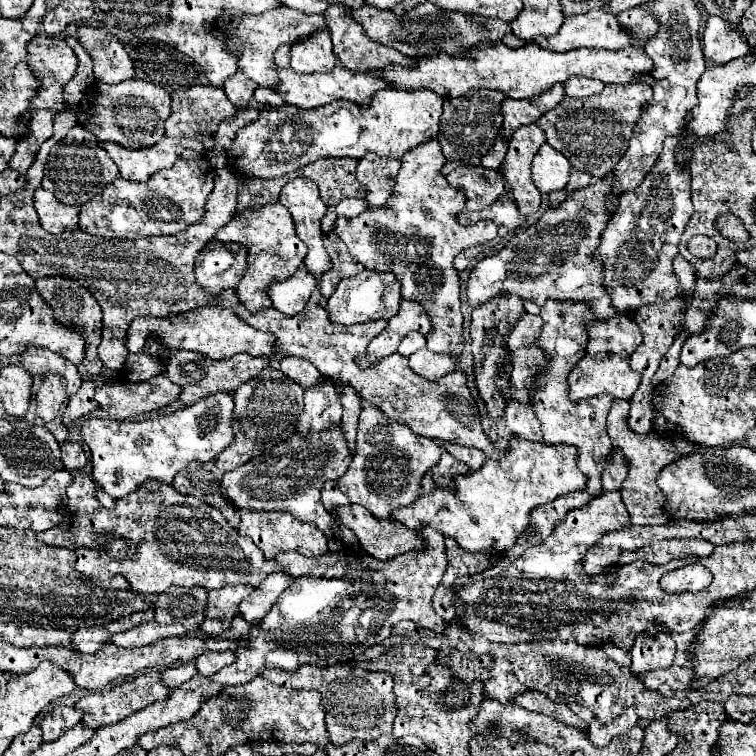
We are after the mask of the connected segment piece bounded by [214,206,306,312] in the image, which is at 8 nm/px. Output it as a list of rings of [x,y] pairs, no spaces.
[[[260,206],[246,210],[246,214],[236,214],[222,230],[214,234],[214,238],[220,242],[240,242],[248,248],[248,270],[236,292],[252,312],[272,306],[270,298],[266,296],[266,286],[272,280],[290,278],[306,256],[306,244],[296,238],[292,216],[284,206]]]

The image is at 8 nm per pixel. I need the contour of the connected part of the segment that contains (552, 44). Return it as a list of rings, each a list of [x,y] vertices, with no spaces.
[[[590,10],[586,14],[576,14],[572,18],[566,18],[556,36],[550,36],[550,38],[540,36],[536,44],[540,44],[546,50],[568,52],[568,50],[574,50],[574,48],[606,48],[606,50],[622,50],[626,46],[642,46],[644,48],[646,42],[634,38],[632,34],[626,34],[626,30],[622,30],[616,16],[606,14],[604,10]]]

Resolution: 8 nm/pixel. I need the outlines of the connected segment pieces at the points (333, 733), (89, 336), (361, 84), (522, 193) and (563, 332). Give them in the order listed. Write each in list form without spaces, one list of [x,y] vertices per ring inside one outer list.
[[[338,664],[302,666],[292,674],[282,674],[272,668],[266,668],[258,676],[266,678],[268,682],[278,682],[286,688],[318,690],[322,694],[322,706],[326,706],[326,728],[334,744],[346,744],[352,740],[376,740],[380,732],[388,732],[392,728],[392,722],[398,712],[394,706],[392,692],[394,678],[386,672],[368,672],[350,664]]]
[[[48,276],[42,280],[36,280],[36,288],[42,294],[42,298],[54,308],[54,316],[60,322],[68,322],[74,324],[78,328],[78,334],[86,340],[86,352],[84,352],[84,360],[82,366],[90,376],[100,376],[102,374],[102,360],[98,358],[98,342],[100,342],[100,334],[102,334],[102,310],[98,306],[98,302],[94,300],[94,296],[88,292],[88,288],[84,288],[82,284],[78,284],[76,280],[70,278],[62,278],[62,276]]]
[[[334,66],[330,72],[318,72],[318,74],[298,74],[292,68],[276,68],[278,70],[278,86],[276,92],[286,104],[296,104],[300,108],[316,108],[324,106],[328,102],[346,98],[356,104],[366,104],[370,102],[372,94],[378,90],[384,90],[386,84],[372,74],[354,74],[352,70],[346,70],[344,66]]]
[[[536,124],[520,126],[512,134],[506,158],[502,160],[502,166],[500,166],[500,174],[508,182],[512,196],[516,200],[516,206],[524,216],[538,212],[542,204],[540,192],[530,178],[530,162],[544,142],[546,142],[546,136]]]
[[[548,300],[540,312],[544,324],[538,336],[536,346],[546,356],[544,370],[536,370],[534,388],[532,388],[532,410],[542,424],[544,442],[546,444],[568,444],[578,450],[578,470],[588,476],[586,490],[588,494],[599,495],[602,492],[600,476],[606,466],[608,454],[612,450],[610,438],[606,434],[606,416],[612,404],[612,396],[596,396],[592,400],[570,402],[568,400],[568,374],[574,364],[582,358],[586,350],[586,330],[584,324],[594,322],[586,304],[570,304],[570,302],[552,302]]]

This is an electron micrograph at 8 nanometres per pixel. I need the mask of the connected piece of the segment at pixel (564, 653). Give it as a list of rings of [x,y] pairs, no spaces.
[[[462,626],[452,632],[452,646],[458,650],[458,662],[448,666],[458,680],[458,684],[446,694],[448,706],[460,706],[466,700],[464,682],[482,680],[484,692],[488,698],[496,698],[506,704],[514,698],[514,692],[522,690],[540,690],[556,702],[576,702],[594,712],[594,720],[602,726],[610,724],[622,710],[636,706],[646,694],[646,688],[640,678],[634,678],[628,668],[616,666],[600,650],[574,646],[574,642],[560,640],[534,640],[520,644],[498,644],[498,642],[480,642],[478,634],[466,634]]]

